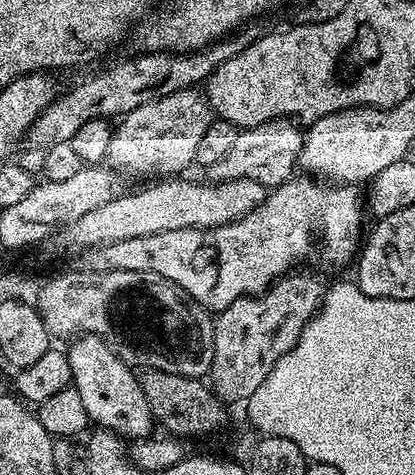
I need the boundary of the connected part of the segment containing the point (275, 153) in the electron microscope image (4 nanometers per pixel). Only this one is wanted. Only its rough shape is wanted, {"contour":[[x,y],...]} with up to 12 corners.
{"contour":[[281,119],[241,129],[207,166],[213,182],[265,187],[293,176],[305,130]]}

